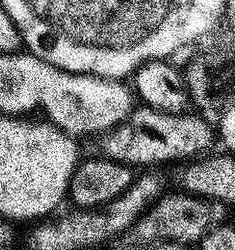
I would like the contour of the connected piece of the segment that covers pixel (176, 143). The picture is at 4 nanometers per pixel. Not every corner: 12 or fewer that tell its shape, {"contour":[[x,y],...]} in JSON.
{"contour":[[133,106],[103,154],[133,169],[205,152],[213,124]]}

